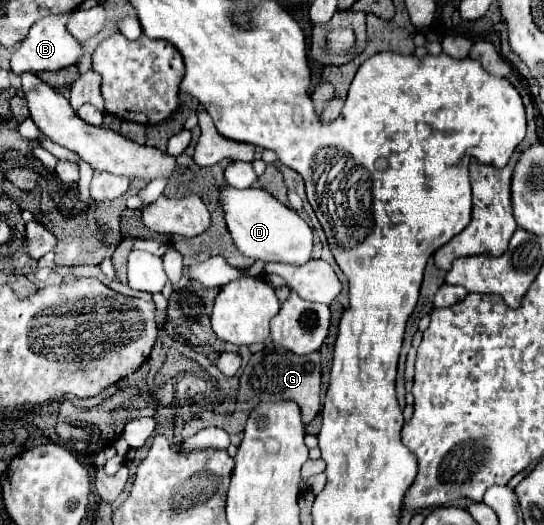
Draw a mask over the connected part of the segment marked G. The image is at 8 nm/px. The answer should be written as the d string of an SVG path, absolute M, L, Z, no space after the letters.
M267 346L265 350L253 354L247 362L247 366L241 372L239 378L239 390L237 390L237 408L233 414L227 416L217 416L213 412L203 412L201 416L197 416L195 420L187 422L181 430L183 440L195 436L199 430L209 428L209 426L219 426L229 434L241 432L245 428L247 416L251 414L251 410L265 400L295 400L301 406L301 414L303 414L303 422L309 424L315 414L321 408L321 364L319 362L311 362L307 356L297 356L291 354L287 350L281 350L279 346Z

